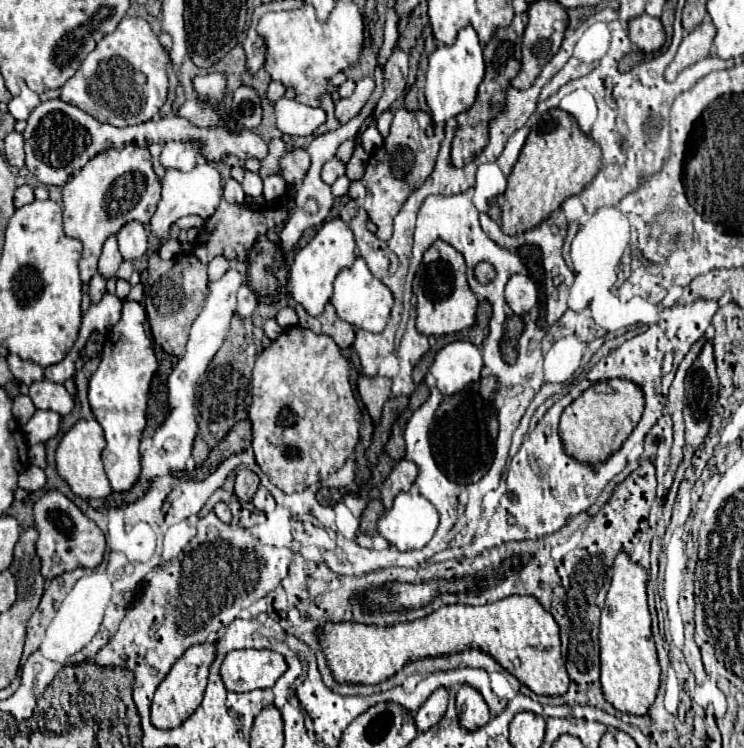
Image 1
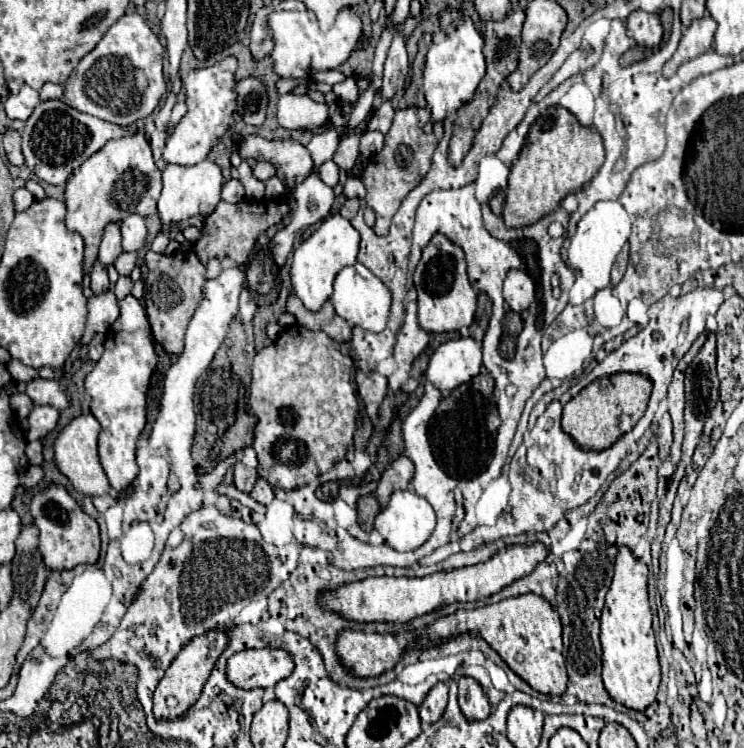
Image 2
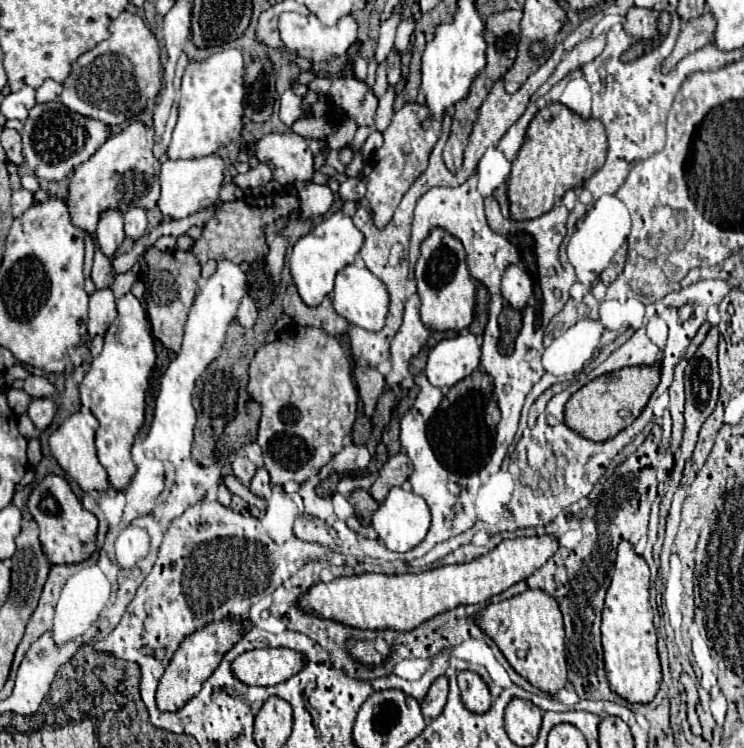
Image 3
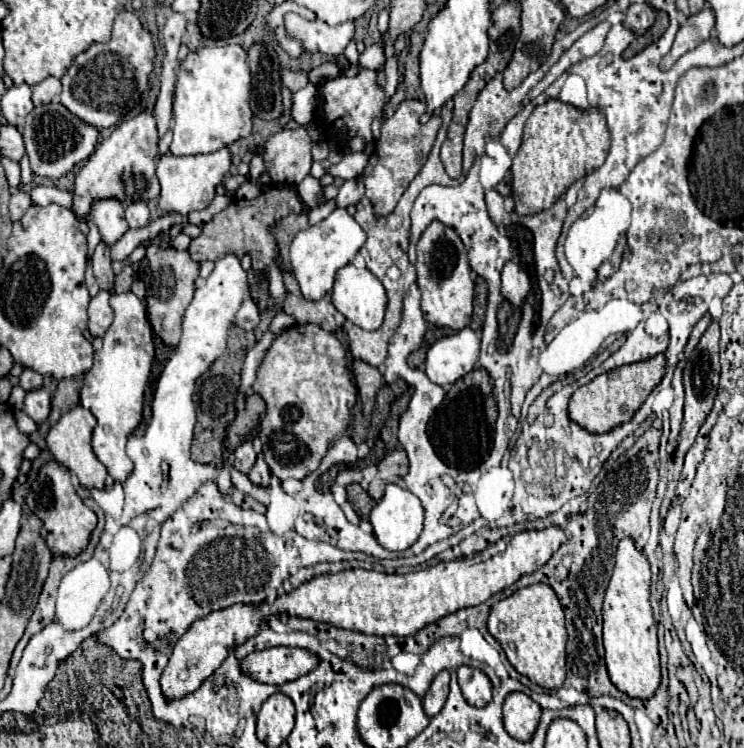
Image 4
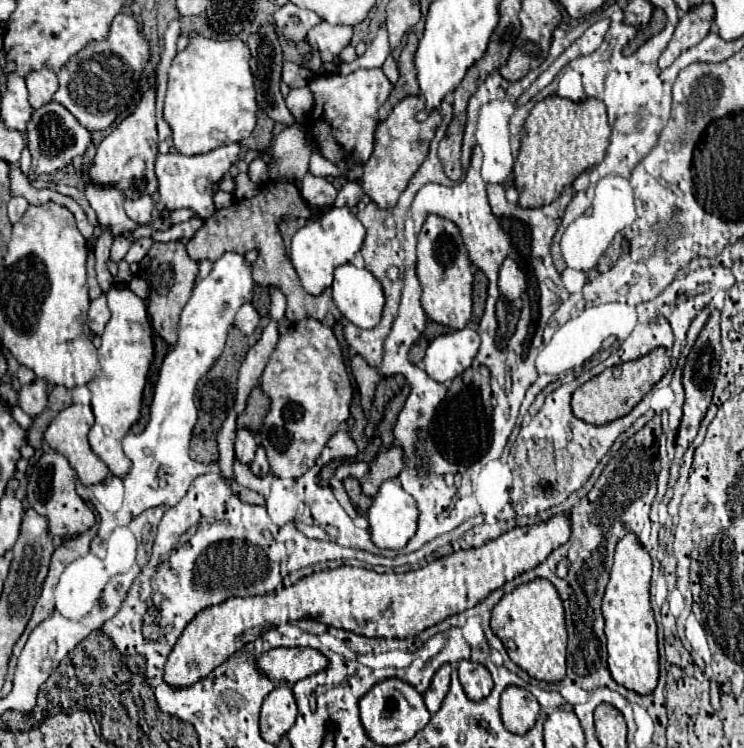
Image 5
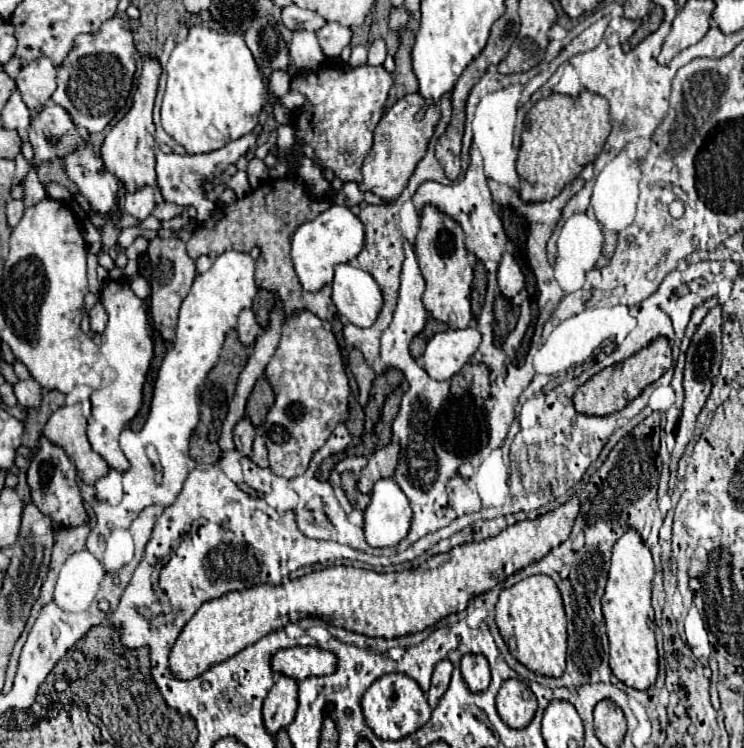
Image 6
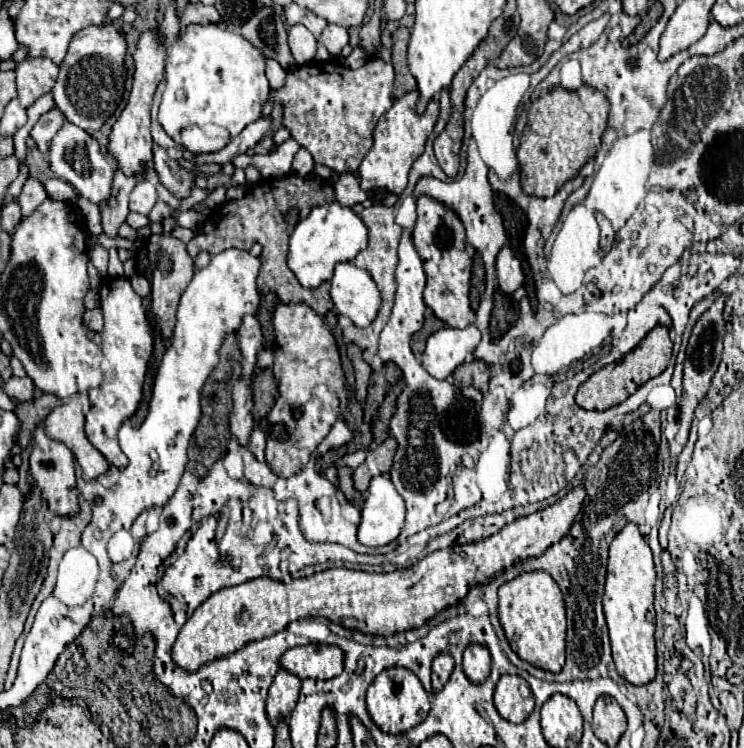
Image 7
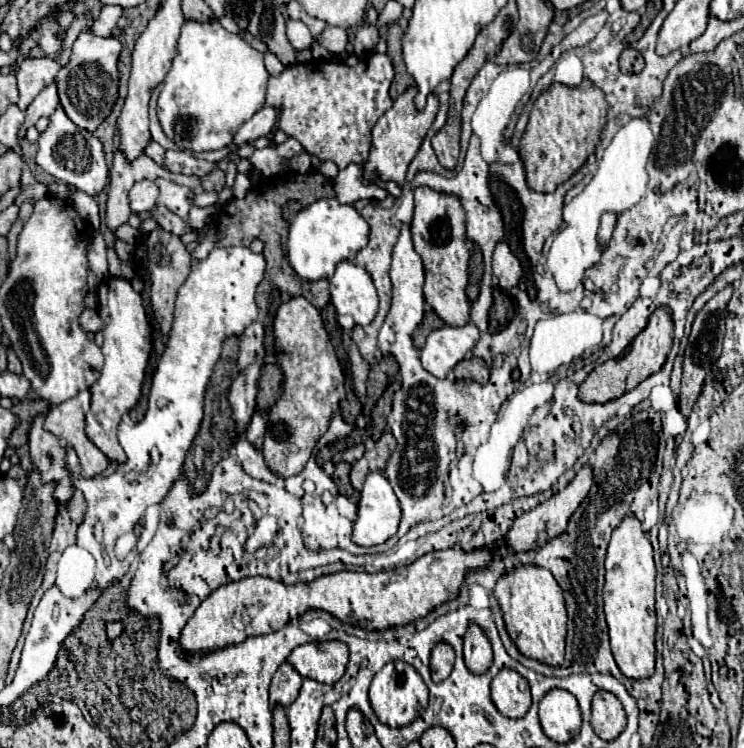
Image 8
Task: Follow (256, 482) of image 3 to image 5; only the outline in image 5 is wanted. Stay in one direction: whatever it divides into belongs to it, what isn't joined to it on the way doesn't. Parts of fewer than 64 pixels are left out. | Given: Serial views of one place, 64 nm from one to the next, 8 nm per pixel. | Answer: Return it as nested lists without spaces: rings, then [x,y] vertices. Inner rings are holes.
[[[258,446],[256,450],[256,456],[250,464],[250,470],[254,472],[254,476],[266,476],[270,472],[270,466],[268,466],[268,460],[266,460],[266,454],[264,454],[264,448]]]

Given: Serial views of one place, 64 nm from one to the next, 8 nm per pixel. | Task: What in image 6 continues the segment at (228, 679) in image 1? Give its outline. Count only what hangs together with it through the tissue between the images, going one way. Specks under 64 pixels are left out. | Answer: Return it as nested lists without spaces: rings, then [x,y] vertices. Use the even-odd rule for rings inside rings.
[[[314,646],[284,648],[272,656],[270,668],[274,674],[282,674],[300,682],[308,676],[332,674],[336,670],[336,656]]]

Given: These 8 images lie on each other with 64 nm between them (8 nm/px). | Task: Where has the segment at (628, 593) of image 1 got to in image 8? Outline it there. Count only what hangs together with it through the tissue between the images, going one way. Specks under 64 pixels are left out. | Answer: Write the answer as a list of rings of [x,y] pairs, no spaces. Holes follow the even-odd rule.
[[[626,518],[612,534],[605,558],[604,614],[610,630],[610,644],[620,672],[632,680],[650,678],[655,670],[655,582],[656,566],[652,544],[640,528],[640,520]]]

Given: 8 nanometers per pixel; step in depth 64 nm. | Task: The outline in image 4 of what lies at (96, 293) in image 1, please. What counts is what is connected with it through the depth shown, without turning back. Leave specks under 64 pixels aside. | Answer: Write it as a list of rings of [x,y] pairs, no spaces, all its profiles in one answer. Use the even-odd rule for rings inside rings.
[[[100,242],[92,254],[92,268],[94,268],[94,276],[102,288],[106,288],[106,284],[114,284],[114,272],[112,272],[110,262],[112,262],[110,248],[104,242]]]

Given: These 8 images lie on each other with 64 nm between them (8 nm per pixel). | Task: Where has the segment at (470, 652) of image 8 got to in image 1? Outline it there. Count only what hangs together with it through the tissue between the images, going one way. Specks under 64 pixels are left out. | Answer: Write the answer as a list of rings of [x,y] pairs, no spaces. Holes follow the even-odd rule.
[[[460,686],[456,694],[456,712],[464,730],[478,730],[490,722],[490,712],[484,698],[470,686]]]

